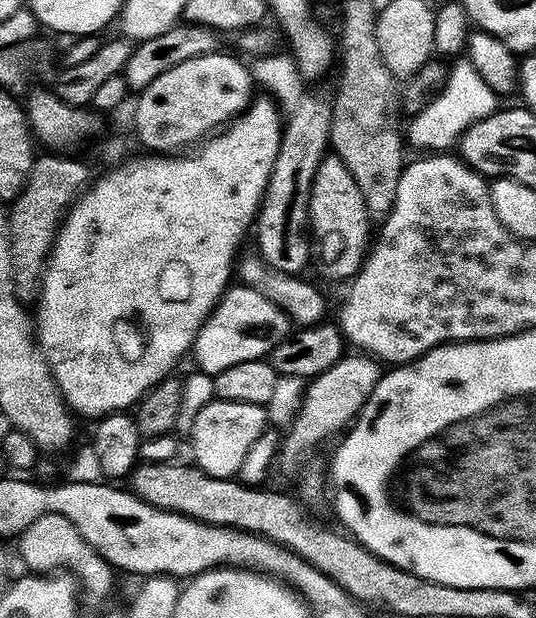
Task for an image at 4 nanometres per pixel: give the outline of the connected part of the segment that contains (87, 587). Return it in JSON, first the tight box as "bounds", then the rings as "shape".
{"bounds":[17,513,116,601],"shape":[[[50,513],[37,519],[37,523],[33,523],[21,534],[17,544],[19,544],[19,553],[23,556],[24,563],[31,568],[28,570],[39,575],[66,571],[75,578],[82,596],[84,598],[87,596],[91,601],[105,600],[115,585],[114,575],[116,574],[112,566],[108,565],[107,560],[79,534],[77,527],[73,527],[73,523],[69,523],[69,519],[61,515]]]}

